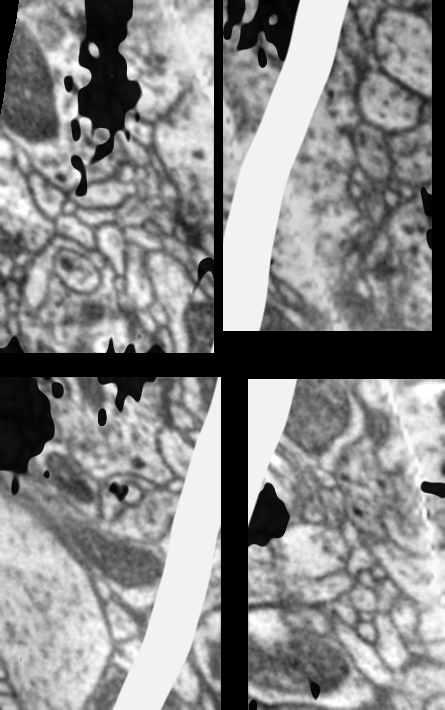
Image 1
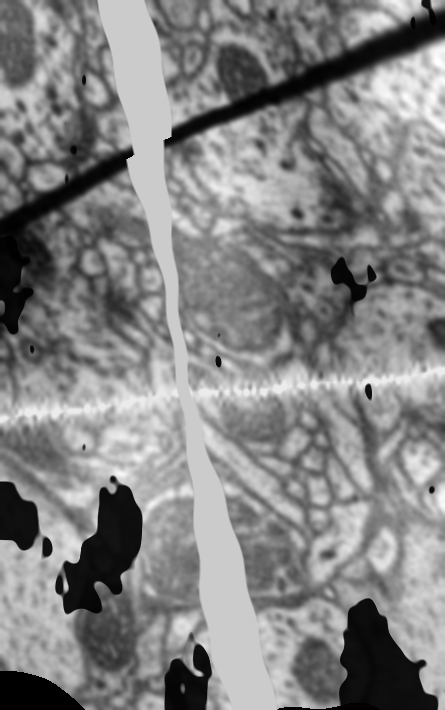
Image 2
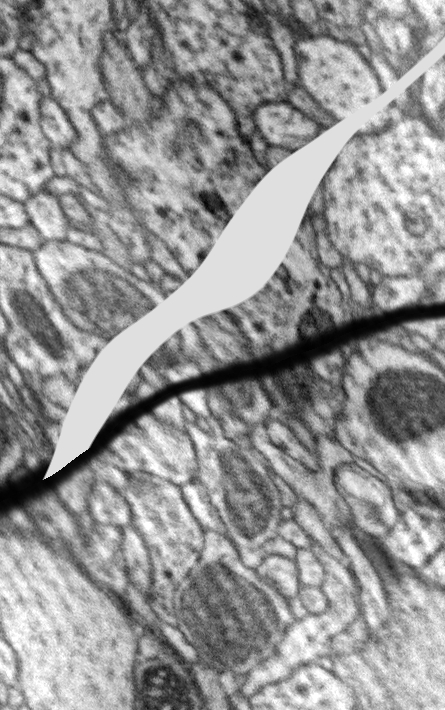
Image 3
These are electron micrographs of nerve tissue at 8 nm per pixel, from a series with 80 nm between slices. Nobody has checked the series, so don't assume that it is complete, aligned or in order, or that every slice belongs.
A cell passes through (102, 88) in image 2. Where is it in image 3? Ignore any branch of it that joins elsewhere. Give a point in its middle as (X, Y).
(59, 129)

